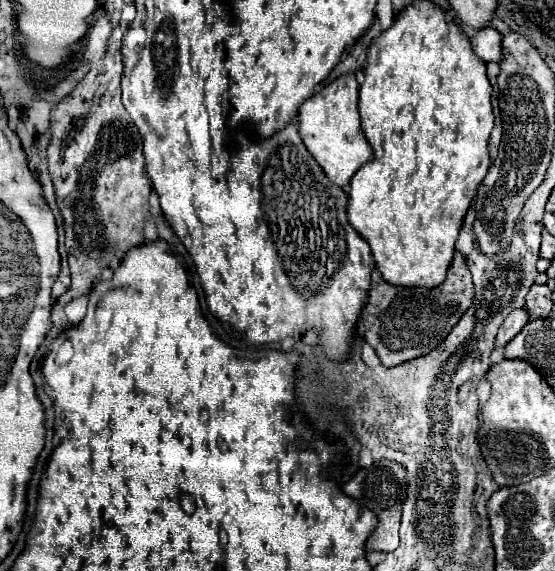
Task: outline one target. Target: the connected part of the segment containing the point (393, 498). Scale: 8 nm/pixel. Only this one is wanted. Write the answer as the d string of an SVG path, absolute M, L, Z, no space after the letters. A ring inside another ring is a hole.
M378 460L366 470L358 470L356 476L342 488L346 496L356 498L360 506L372 510L378 518L378 528L374 530L376 536L370 536L366 542L366 550L376 552L392 552L398 548L398 528L400 528L400 514L402 504L406 498L406 472L392 460ZM380 534L380 536L378 536Z

